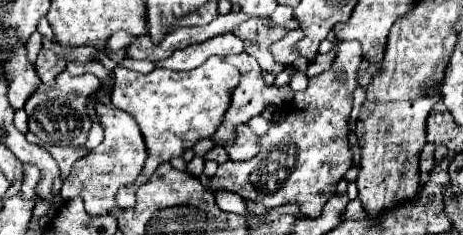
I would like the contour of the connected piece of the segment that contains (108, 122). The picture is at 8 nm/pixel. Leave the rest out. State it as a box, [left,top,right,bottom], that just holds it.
[61,103,147,215]

